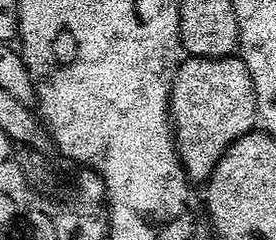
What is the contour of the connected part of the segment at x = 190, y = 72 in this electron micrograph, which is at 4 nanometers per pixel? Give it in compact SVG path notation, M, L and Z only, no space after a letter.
M241 55L220 58L186 56L179 63L172 82L170 123L174 130L174 143L178 149L178 156L182 159L182 166L186 169L187 176L194 182L209 180L216 162L220 162L228 146L232 146L232 142L236 142L244 134L255 131L259 123L252 74L248 74L248 66L244 66Z

